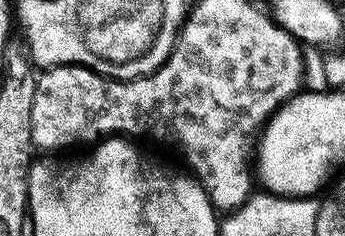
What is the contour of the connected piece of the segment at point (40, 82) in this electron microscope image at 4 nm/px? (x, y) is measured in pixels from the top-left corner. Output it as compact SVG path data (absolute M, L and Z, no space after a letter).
M67 62L47 67L35 77L31 138L38 150L58 150L76 144L86 146L98 142L94 136L88 136L88 76L94 73L82 64L76 66L73 62Z

